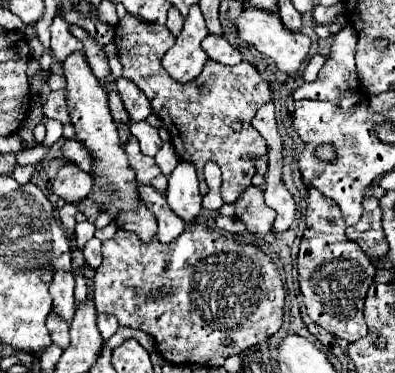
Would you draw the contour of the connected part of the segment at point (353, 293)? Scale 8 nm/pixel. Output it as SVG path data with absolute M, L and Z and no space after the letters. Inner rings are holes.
M307 188L307 228L301 238L301 250L297 258L299 268L299 288L305 298L305 308L309 318L325 328L327 332L335 332L335 336L355 342L367 334L367 324L363 318L363 300L373 284L375 266L373 262L357 248L357 244L349 244L345 240L345 222L341 218L339 206L323 196L317 188Z

